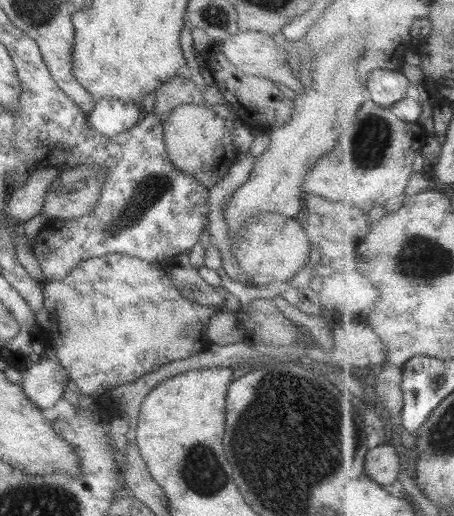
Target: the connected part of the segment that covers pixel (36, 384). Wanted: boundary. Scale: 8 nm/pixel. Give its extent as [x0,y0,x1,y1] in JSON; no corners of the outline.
[19,360,69,410]

